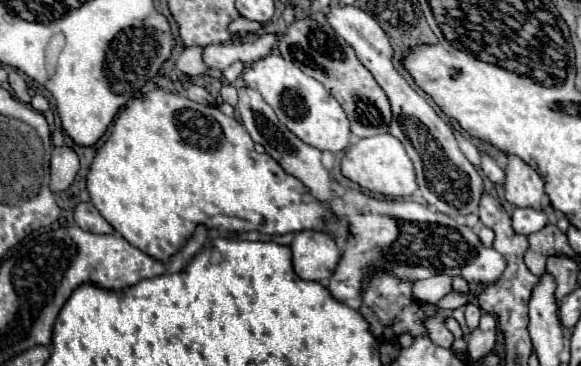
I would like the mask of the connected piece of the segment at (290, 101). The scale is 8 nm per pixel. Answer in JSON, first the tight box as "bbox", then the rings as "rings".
{"bbox":[242,54,350,152],"rings":[[[270,54],[260,62],[248,66],[242,74],[242,80],[246,82],[246,86],[258,90],[264,96],[264,100],[274,108],[280,122],[302,142],[318,150],[330,152],[340,152],[348,146],[350,122],[340,104],[328,94],[328,90],[320,82],[306,76],[292,62],[286,62],[280,54]]]}

